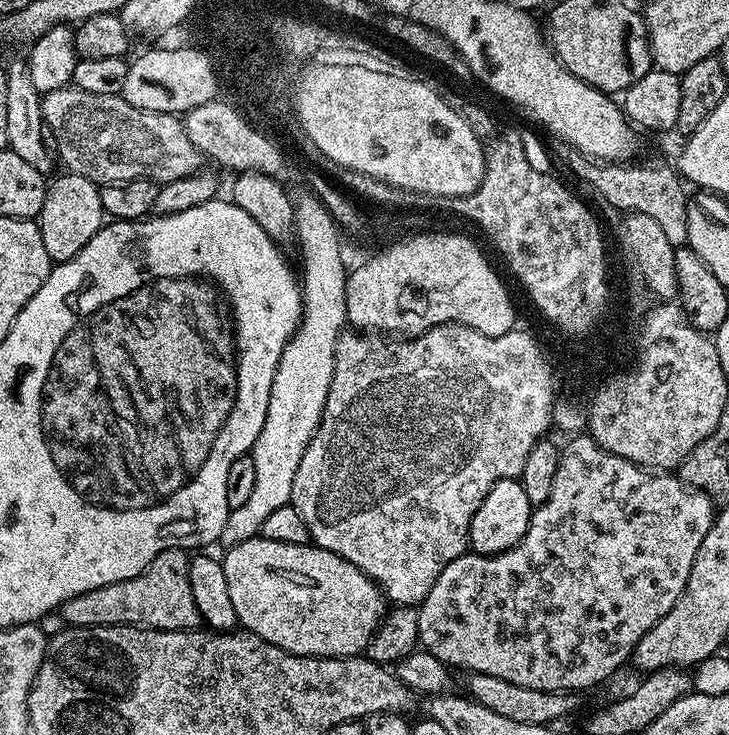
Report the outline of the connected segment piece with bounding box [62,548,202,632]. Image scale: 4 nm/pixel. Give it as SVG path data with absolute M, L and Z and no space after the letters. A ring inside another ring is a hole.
M171 548L154 558L142 574L102 586L98 590L86 590L62 605L64 624L74 628L133 624L136 628L161 628L186 632L201 627L198 606L194 606L194 594L190 594L190 582L186 575L186 552L183 548Z

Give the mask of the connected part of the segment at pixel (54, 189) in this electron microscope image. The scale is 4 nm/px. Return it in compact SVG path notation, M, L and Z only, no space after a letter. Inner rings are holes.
M65 171L56 181L49 183L44 190L42 210L38 217L42 242L46 246L46 254L50 254L53 262L69 260L98 234L98 230L106 223L106 213L102 206L100 188L90 178L82 178L77 172Z

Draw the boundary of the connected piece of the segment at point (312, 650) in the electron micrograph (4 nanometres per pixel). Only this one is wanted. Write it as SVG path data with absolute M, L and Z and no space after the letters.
M255 536L246 542L238 542L227 549L228 552L222 556L224 573L226 574L226 587L230 589L230 603L234 605L234 614L241 629L254 633L258 638L270 642L287 652L293 652L299 656L359 656L367 649L372 635L379 630L386 615L386 597L376 581L371 580L358 566L346 562L338 554L334 554L325 548L317 548L315 544L287 544L286 542L274 542L267 540L265 536Z

